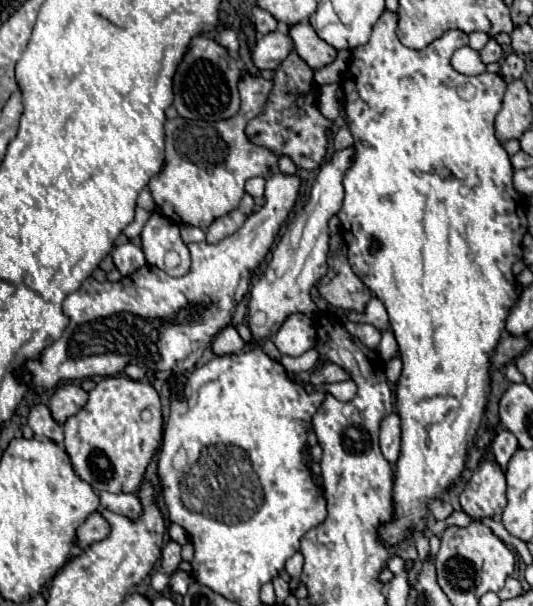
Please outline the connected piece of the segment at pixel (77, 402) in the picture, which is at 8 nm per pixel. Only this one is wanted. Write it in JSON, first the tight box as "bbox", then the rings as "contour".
{"bbox":[48,384,88,424],"contour":[[[64,384],[52,394],[48,406],[50,406],[52,418],[58,424],[64,424],[66,418],[74,416],[86,404],[86,400],[88,400],[88,394],[78,384]]]}

